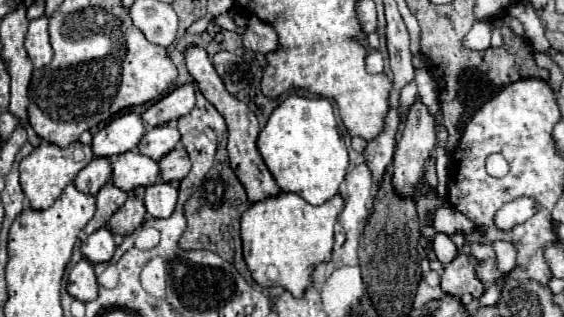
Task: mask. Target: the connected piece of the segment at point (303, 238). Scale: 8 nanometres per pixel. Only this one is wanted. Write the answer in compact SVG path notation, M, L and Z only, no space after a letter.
M291 192L249 206L241 216L241 240L243 258L253 280L263 288L281 286L295 298L301 298L311 286L315 266L331 260L333 226L343 206L345 200L339 194L321 206L309 206L309 202Z

